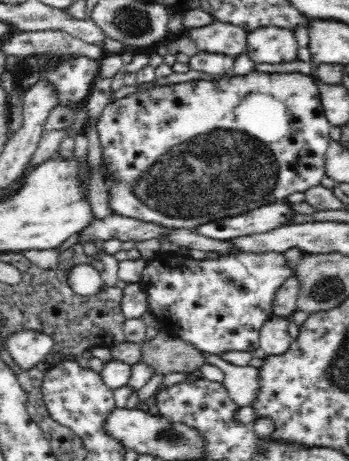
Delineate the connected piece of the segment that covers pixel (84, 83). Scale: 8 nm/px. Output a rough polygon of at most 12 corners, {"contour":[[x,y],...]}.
{"contour":[[79,55],[54,71],[26,72],[56,88],[59,105],[86,102],[99,72],[97,59]]}

